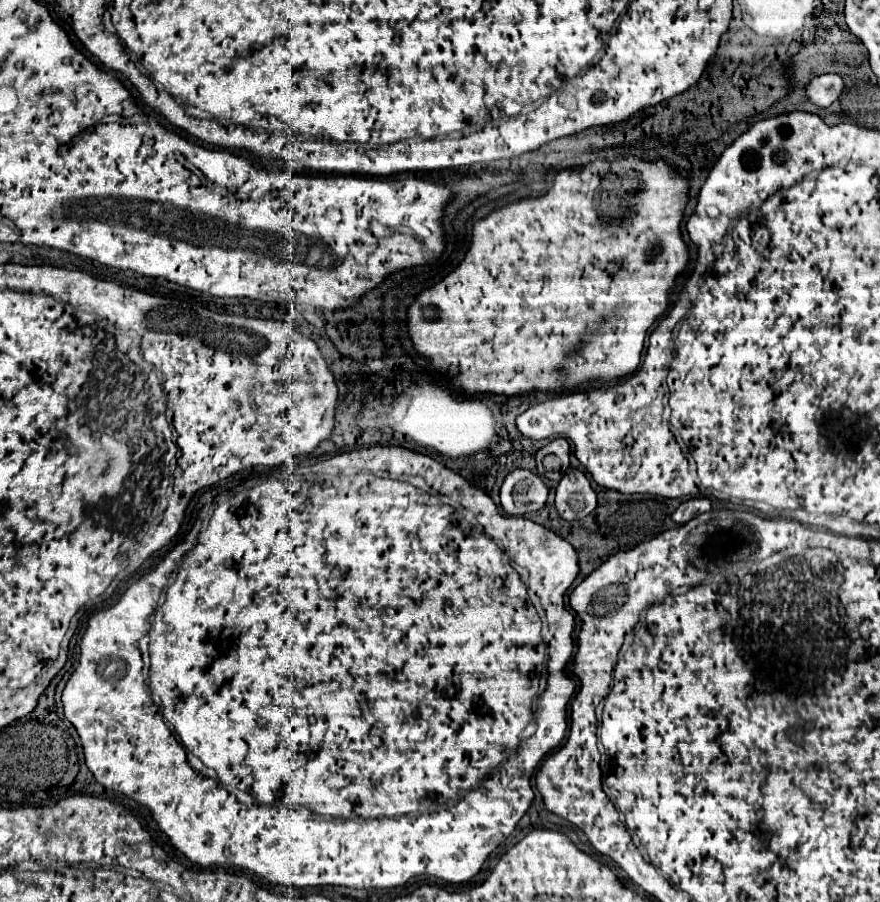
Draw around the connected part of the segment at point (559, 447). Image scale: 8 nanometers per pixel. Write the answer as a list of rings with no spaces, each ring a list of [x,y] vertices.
[[[553,439],[551,443],[547,443],[545,447],[541,447],[539,451],[537,451],[537,455],[535,455],[535,459],[537,459],[537,467],[539,467],[539,473],[545,473],[545,467],[543,467],[543,457],[545,455],[555,455],[555,457],[559,457],[561,459],[561,463],[563,463],[563,467],[561,467],[561,471],[565,471],[567,467],[569,467],[569,443],[565,441],[565,439]]]

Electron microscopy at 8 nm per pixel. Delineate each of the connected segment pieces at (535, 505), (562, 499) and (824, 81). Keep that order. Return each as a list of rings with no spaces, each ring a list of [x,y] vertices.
[[[527,469],[511,471],[501,485],[501,507],[509,515],[539,511],[547,501],[547,485]]]
[[[571,469],[575,477],[563,475],[557,485],[555,507],[565,521],[583,519],[597,507],[597,493],[593,491],[585,473]]]
[[[817,75],[805,85],[805,95],[817,107],[829,107],[843,91],[839,75]]]

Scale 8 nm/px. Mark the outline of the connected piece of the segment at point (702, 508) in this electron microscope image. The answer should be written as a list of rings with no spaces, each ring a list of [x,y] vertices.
[[[691,497],[691,499],[683,501],[683,503],[677,507],[677,511],[673,513],[673,521],[675,521],[677,525],[685,525],[685,523],[691,521],[693,517],[697,517],[697,515],[709,511],[709,509],[711,509],[711,501],[709,501],[707,497]]]

